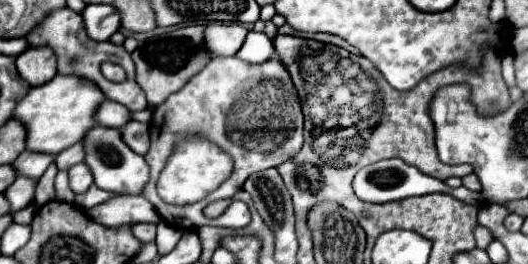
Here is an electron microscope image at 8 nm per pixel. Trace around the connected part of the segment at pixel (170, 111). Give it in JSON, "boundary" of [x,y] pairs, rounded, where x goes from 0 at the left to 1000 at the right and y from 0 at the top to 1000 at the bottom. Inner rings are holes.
{"boundary":[[[449,212],[438,220],[403,220],[373,288],[366,288],[347,341],[324,356],[309,394],[290,417],[286,439],[286,561],[275,583],[275,606],[286,636],[282,689],[271,712],[271,742],[297,788],[301,818],[335,864],[369,871],[384,848],[426,856],[426,864],[464,864],[475,833],[468,780],[434,780],[415,826],[392,826],[384,811],[388,780],[419,758],[438,750],[449,720],[456,720],[468,667],[528,629],[551,606],[566,561],[574,553],[574,424],[566,394],[563,341],[555,326],[551,280],[528,212],[498,242],[468,242]],[[350,508],[381,508],[415,545],[445,614],[438,674],[430,674],[400,742],[369,765],[362,780],[324,780],[301,758],[294,689],[331,530],[343,530]]]}

